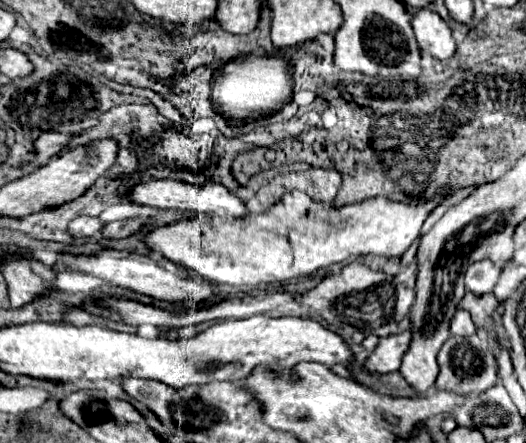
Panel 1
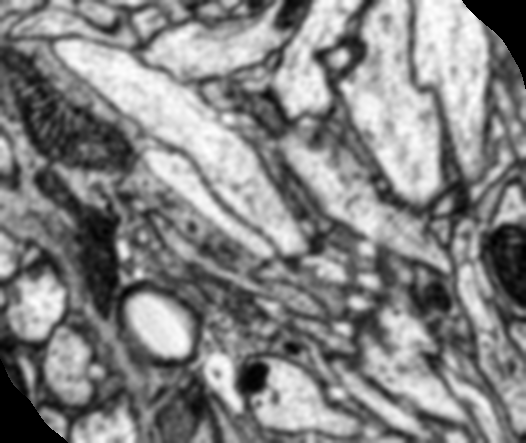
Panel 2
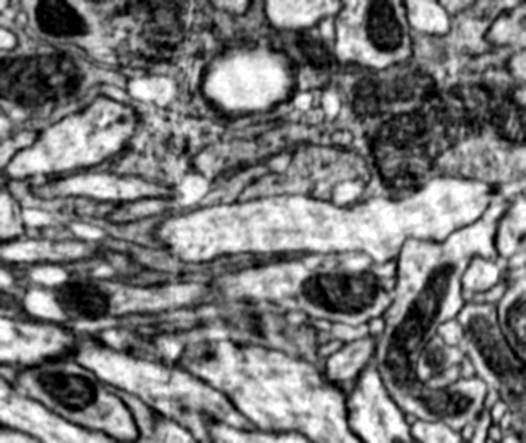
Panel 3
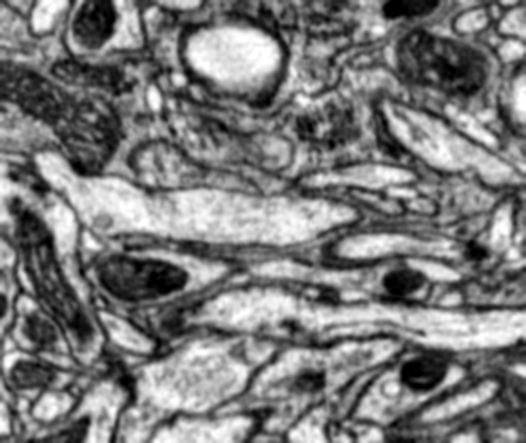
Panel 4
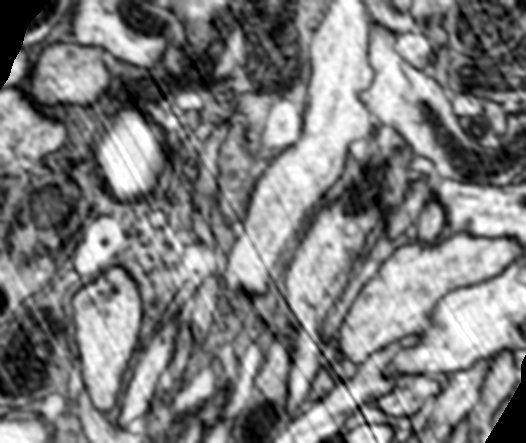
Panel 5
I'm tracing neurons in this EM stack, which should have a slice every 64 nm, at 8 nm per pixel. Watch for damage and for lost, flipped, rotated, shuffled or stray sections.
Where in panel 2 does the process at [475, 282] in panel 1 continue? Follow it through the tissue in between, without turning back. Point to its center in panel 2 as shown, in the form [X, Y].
[145, 22]

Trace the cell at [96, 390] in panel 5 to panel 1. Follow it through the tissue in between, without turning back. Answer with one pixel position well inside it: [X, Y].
[65, 178]

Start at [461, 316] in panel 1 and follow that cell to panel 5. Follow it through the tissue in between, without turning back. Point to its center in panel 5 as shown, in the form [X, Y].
[464, 105]

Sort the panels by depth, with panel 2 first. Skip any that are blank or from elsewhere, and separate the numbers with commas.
2, 5, 3, 4, 1

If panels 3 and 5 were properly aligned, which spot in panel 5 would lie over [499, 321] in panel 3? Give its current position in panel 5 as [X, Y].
[471, 58]

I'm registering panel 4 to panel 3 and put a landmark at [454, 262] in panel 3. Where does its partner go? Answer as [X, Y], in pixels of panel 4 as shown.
[26, 231]

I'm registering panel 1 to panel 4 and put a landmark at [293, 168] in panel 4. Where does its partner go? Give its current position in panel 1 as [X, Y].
[222, 179]

